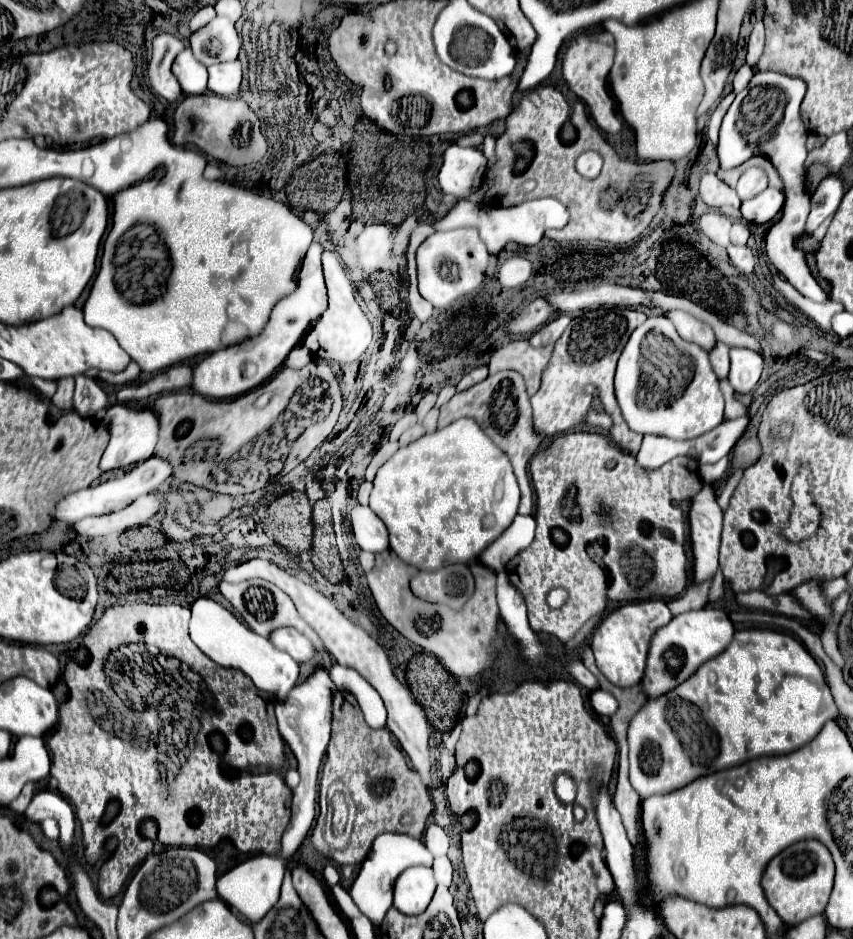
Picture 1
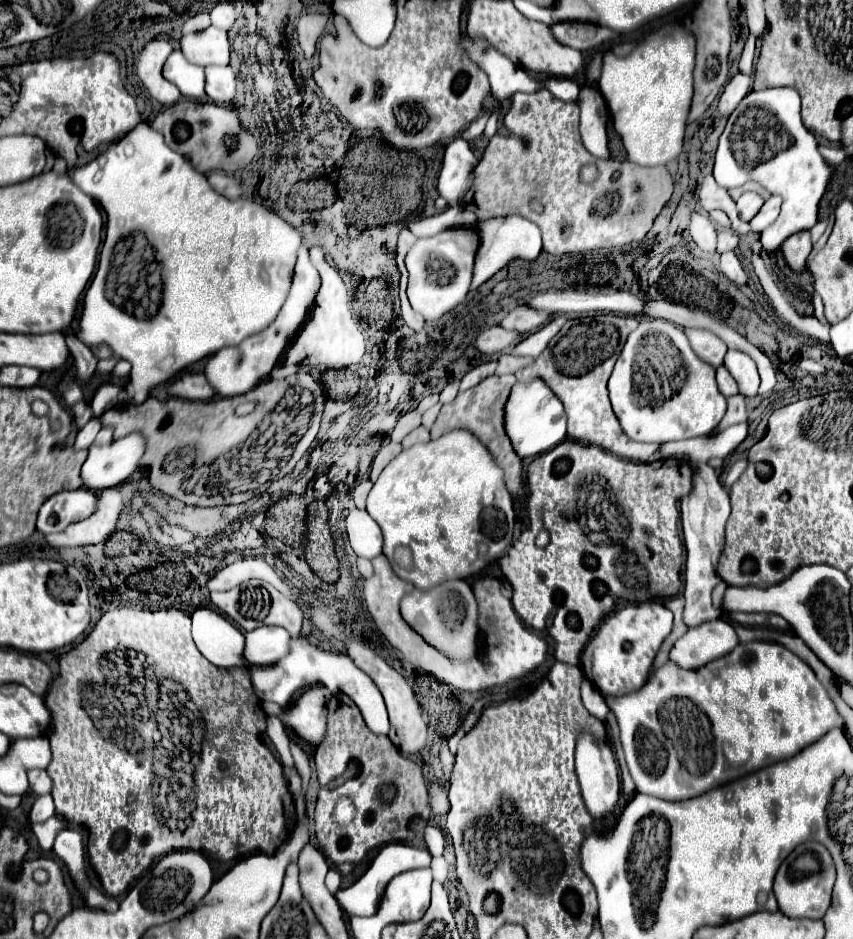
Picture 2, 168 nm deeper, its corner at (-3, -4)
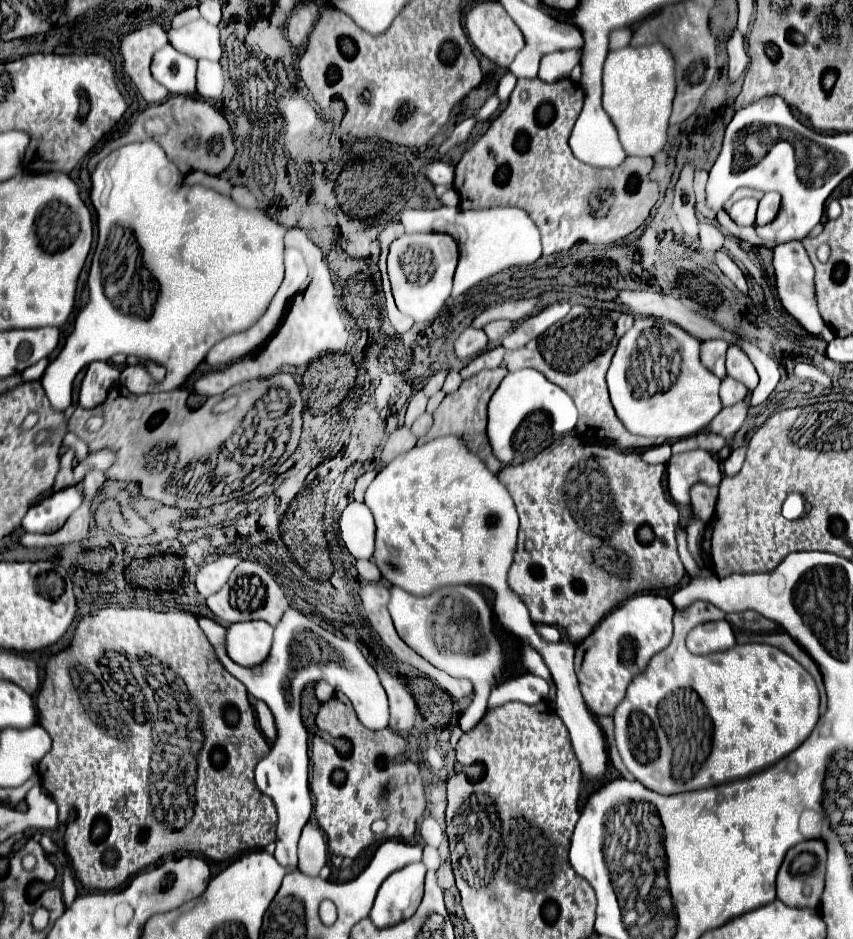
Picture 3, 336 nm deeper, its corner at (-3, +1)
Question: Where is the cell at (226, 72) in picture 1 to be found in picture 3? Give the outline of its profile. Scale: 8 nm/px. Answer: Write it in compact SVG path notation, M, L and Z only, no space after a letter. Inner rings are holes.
M199 60L197 68L197 94L205 100L217 100L223 92L223 68L219 62Z

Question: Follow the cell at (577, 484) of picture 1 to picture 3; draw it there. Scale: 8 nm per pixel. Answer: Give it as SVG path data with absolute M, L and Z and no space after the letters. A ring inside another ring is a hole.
M565 436L561 440L555 440L549 448L545 448L545 452L539 452L533 460L527 460L519 466L505 466L499 472L499 480L509 490L511 498L517 506L519 520L521 520L515 560L509 568L509 588L521 598L521 602L525 598L525 606L531 614L531 620L535 620L535 624L559 626L565 630L569 644L579 644L585 636L589 636L589 632L597 626L597 622L605 614L609 614L615 606L619 606L625 598L639 594L639 592L649 592L649 590L659 590L659 588L669 588L669 586L679 584L679 580L685 574L685 568L677 554L677 540L675 540L680 514L679 510L675 508L675 504L667 500L667 492L663 488L663 476L665 476L665 464L647 464L637 452L621 452L611 446L597 446L597 444L585 446L579 442L577 436Z

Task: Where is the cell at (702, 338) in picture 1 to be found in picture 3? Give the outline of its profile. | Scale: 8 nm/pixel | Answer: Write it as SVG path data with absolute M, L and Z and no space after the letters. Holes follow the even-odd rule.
M703 340L701 342L701 362L719 378L725 378L725 352L727 342L725 340Z

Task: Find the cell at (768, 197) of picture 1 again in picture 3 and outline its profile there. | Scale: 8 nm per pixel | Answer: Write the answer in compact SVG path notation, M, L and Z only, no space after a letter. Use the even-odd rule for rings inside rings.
M767 192L759 200L759 210L757 210L755 224L769 224L779 212L779 202L781 202L781 196L777 192Z

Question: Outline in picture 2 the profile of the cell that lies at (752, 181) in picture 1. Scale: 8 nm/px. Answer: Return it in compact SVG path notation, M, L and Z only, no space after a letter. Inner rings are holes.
M753 191L743 193L743 195L739 197L739 201L737 201L739 217L741 217L743 221L751 221L751 217L761 209L761 205L763 205L763 199L761 199L757 193L753 193Z

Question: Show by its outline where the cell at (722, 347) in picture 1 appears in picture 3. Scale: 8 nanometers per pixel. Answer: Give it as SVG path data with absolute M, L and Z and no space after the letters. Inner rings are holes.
M731 376L723 378L723 382L721 382L721 402L723 402L723 406L731 406L739 400L745 400L747 394L749 394L749 390L745 388L745 384L733 380Z

